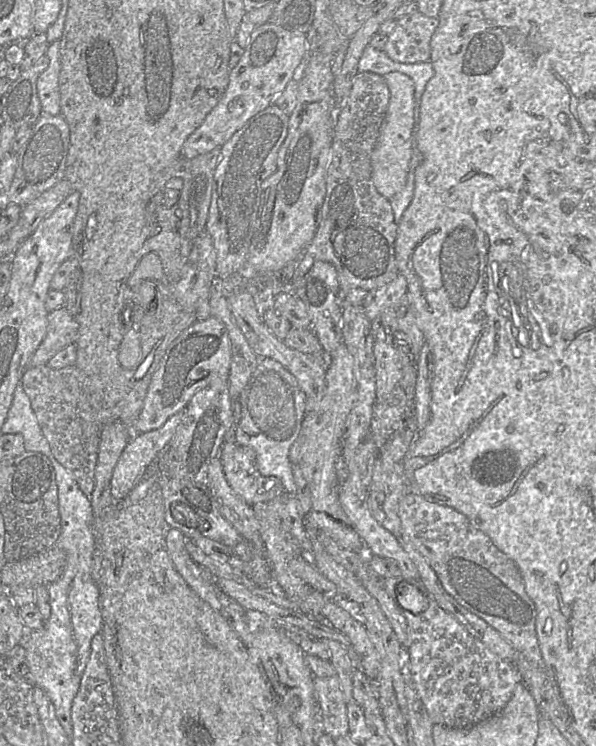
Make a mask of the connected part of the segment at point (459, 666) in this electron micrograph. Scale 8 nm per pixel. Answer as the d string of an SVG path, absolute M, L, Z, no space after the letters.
M428 596L428 607L419 614L400 609L408 633L408 673L434 725L466 729L499 713L510 700L521 674L513 663L493 653L474 637L453 615Z

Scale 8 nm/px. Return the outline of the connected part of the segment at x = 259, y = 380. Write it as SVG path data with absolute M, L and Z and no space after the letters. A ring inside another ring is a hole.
M261 358L255 373L239 396L240 416L235 428L235 442L253 449L258 472L280 480L290 496L296 494L293 465L289 451L300 434L305 416L306 396L296 378L280 362Z

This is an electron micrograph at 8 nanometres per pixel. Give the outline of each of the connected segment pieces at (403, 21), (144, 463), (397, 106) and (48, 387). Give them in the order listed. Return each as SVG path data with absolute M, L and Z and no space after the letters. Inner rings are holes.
M418 10L403 16L388 35L384 52L401 63L429 61L430 41L438 24L438 16L428 17Z
M185 409L171 416L160 428L132 436L112 474L111 495L115 502L123 501L141 481L150 465L158 458L172 440L176 428L182 421L184 414Z
M398 71L387 73L382 77L389 88L390 100L371 156L371 177L377 191L385 198L391 199L404 188L408 177L414 140L415 85L408 75Z
M47 364L36 367L28 366L20 383L30 399L31 407L53 456L62 466L73 473L79 488L90 499L95 486L95 463L97 462L100 434L104 425L96 419L96 413L89 403L86 387L78 368L75 365L61 369L53 369Z

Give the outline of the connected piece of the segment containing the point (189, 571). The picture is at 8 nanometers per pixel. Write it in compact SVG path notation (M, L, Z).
M169 528L166 535L167 549L170 558L188 586L214 610L220 611L220 602L217 600L211 583L206 579L205 572L190 556L185 547L186 536L183 532Z

